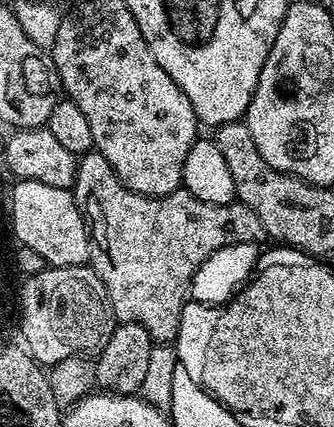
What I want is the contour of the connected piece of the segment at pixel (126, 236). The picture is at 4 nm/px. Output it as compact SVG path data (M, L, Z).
M95 150L79 157L76 161L76 183L74 185L74 195L77 201L82 202L82 211L85 221L88 225L88 238L90 241L90 267L96 271L98 278L102 278L102 286L106 286L106 294L110 294L110 306L114 306L114 314L117 321L126 324L137 324L142 326L152 335L153 341L156 342L172 342L180 332L180 319L182 318L182 310L186 301L189 299L189 288L195 272L199 270L204 262L216 250L222 249L224 246L232 246L234 243L257 243L265 239L266 233L262 222L258 218L258 214L254 214L254 210L250 210L250 206L233 202L230 204L215 204L214 202L202 202L202 198L194 198L194 194L183 190L177 190L168 196L147 196L146 194L138 194L134 190L122 183L118 178L118 174L114 174L114 170L110 166L110 162L106 162L106 158L102 158L102 154Z

